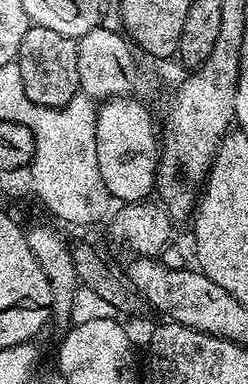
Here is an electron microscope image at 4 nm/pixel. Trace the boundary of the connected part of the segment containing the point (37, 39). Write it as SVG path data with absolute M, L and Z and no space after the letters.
M32 25L21 41L16 62L24 81L24 93L34 104L50 108L64 107L81 90L77 40L54 29Z

